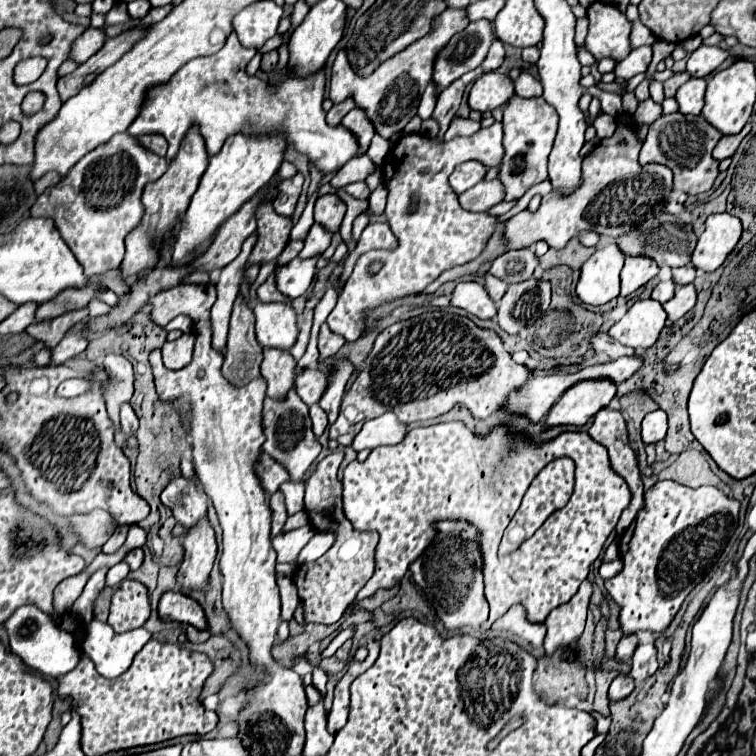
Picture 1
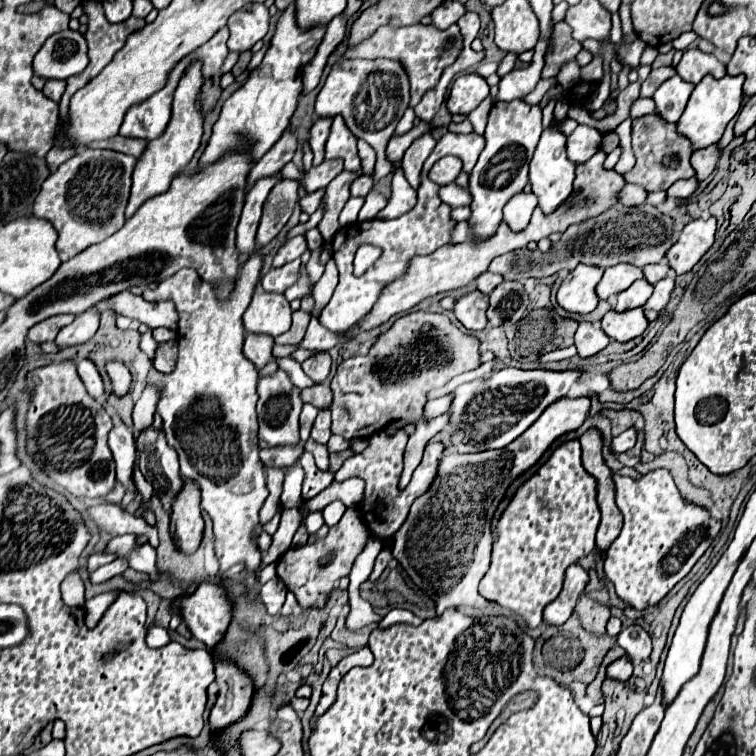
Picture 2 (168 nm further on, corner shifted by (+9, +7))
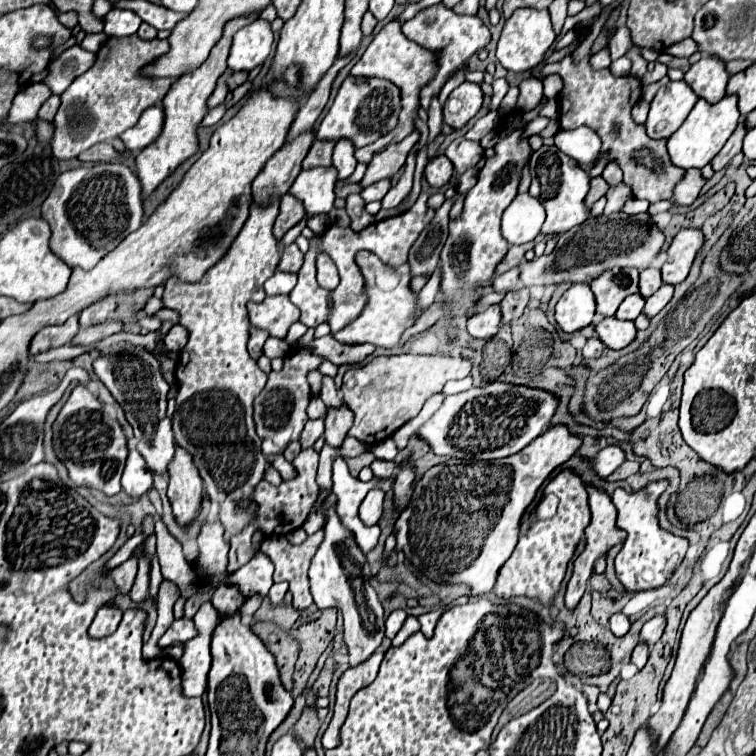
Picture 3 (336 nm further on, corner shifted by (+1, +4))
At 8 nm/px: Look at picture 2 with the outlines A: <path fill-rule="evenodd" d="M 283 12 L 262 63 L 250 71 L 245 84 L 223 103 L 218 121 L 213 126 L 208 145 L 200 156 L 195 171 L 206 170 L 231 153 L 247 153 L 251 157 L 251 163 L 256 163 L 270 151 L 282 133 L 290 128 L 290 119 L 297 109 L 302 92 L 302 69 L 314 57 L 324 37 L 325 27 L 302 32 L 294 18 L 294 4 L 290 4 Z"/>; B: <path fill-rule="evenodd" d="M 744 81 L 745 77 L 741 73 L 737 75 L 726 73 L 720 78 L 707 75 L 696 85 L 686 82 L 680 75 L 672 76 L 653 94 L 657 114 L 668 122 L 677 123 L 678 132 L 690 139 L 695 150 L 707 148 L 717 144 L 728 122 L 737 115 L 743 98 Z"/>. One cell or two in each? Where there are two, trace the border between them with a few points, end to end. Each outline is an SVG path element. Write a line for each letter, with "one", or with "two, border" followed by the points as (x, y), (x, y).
A: one
B: two, border (695, 85), (686, 104), (677, 122)

